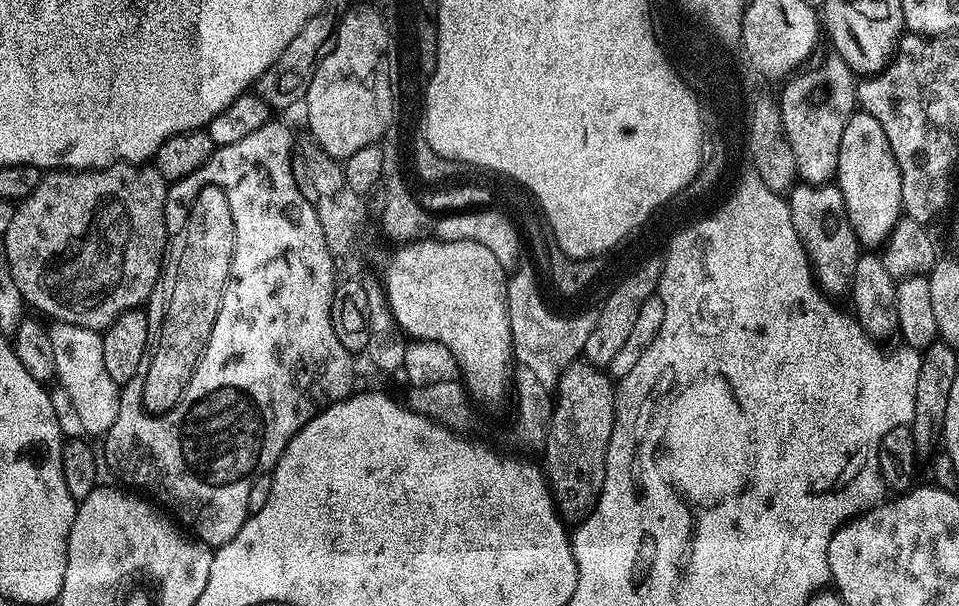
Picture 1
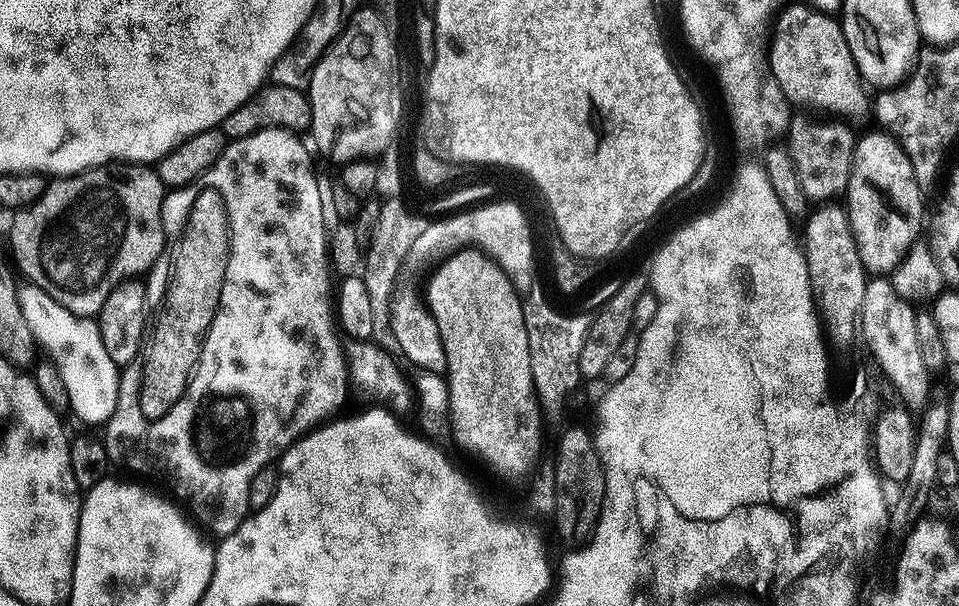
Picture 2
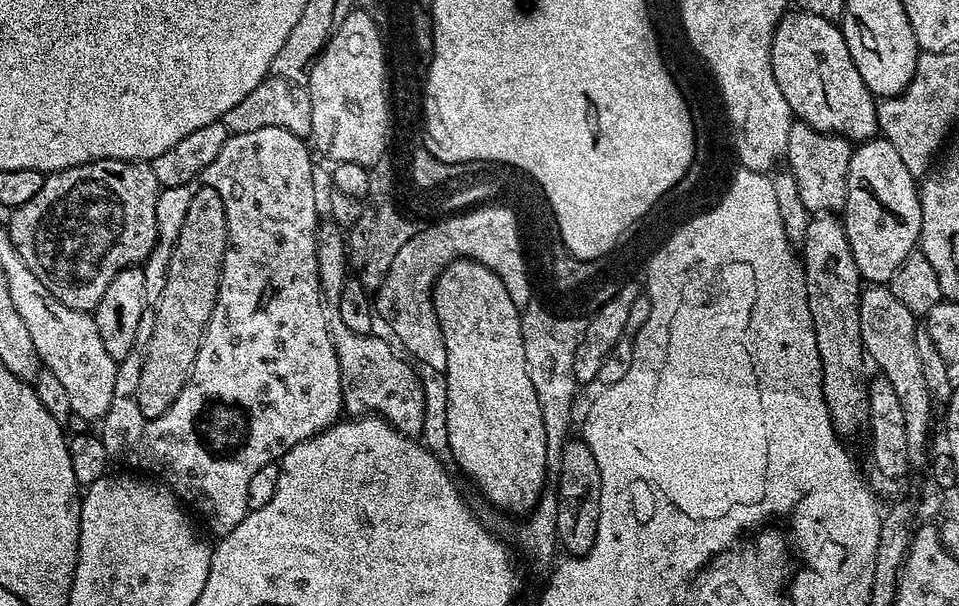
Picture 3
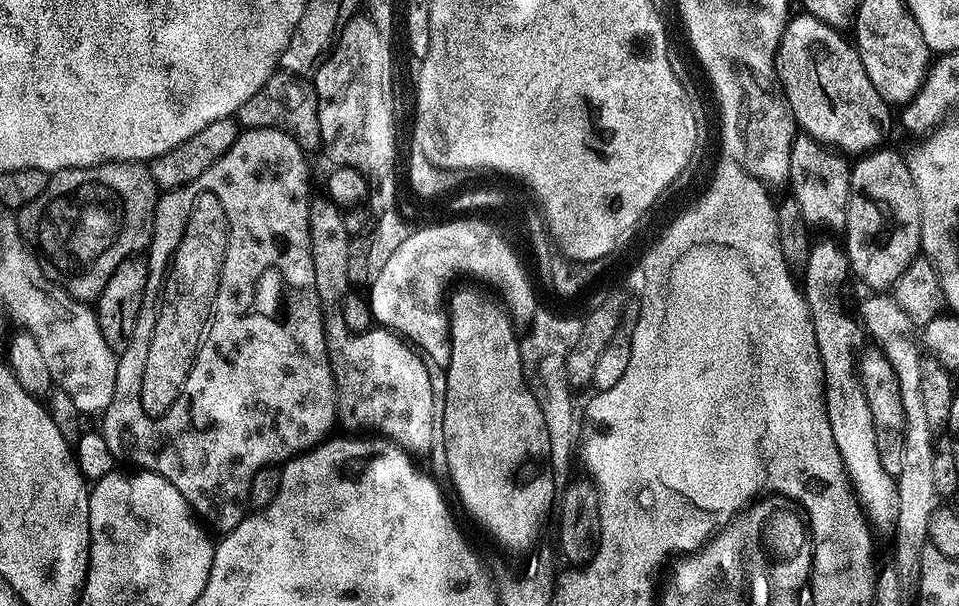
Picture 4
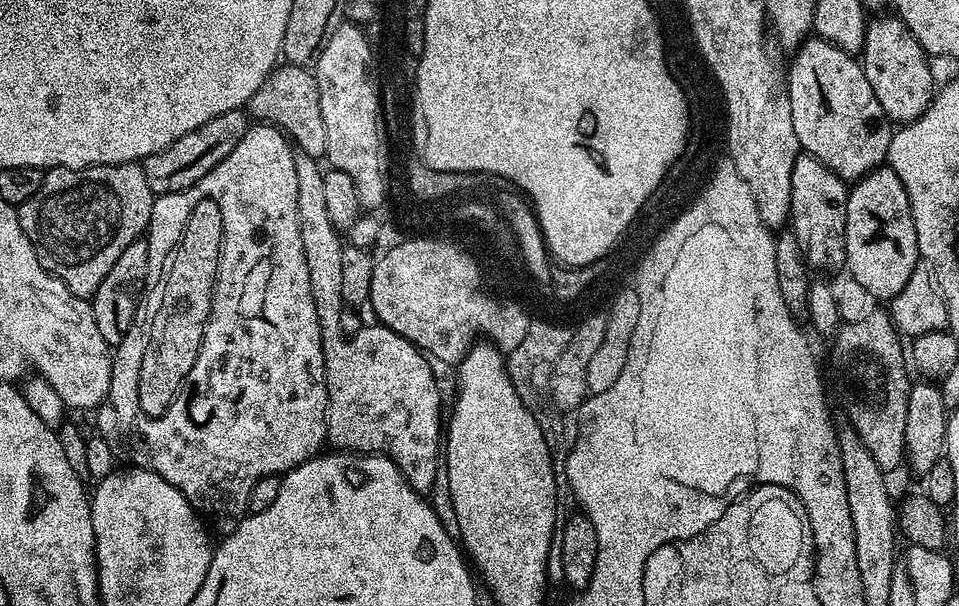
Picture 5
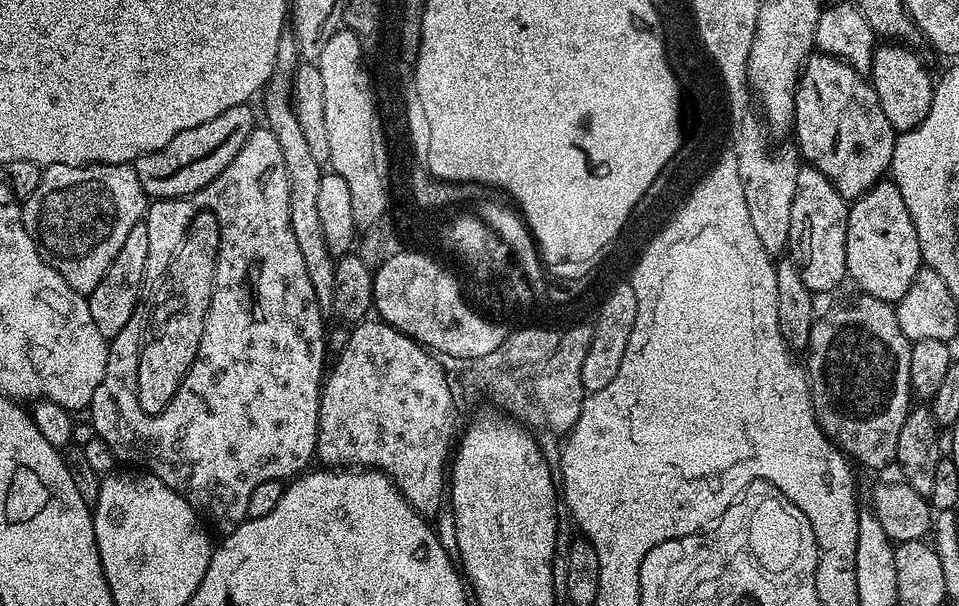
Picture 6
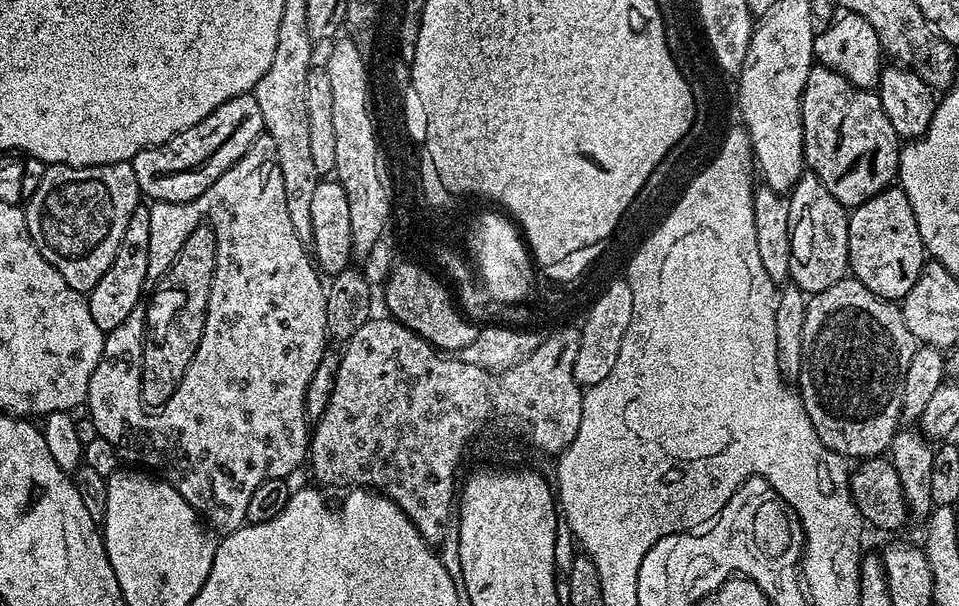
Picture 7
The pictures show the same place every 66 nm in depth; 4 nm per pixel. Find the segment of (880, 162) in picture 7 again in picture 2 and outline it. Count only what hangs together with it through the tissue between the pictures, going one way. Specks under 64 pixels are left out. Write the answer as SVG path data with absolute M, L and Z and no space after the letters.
M807 3L792 4L780 17L777 15L776 29L772 32L772 45L766 48L766 59L772 76L778 82L786 97L793 105L832 106L844 112L860 112L864 108L864 92L860 71L856 69L850 48L840 30L839 19L808 7Z

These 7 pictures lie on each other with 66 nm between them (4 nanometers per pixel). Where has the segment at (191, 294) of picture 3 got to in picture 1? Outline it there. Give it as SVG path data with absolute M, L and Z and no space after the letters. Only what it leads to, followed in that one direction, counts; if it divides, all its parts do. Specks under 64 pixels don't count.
M208 184L204 188L199 188L191 199L190 207L188 209L188 219L184 221L184 230L182 233L184 245L180 248L180 261L177 262L176 273L172 276L172 293L168 296L168 305L165 306L164 317L160 320L160 345L157 346L156 353L154 353L154 348L151 355L147 357L146 367L142 372L142 406L144 407L145 412L150 416L165 416L165 414L167 414L167 412L169 412L182 398L182 394L186 390L186 386L190 382L190 378L198 366L200 355L204 353L204 347L210 338L210 330L214 330L214 318L218 318L218 310L222 306L222 294L224 293L224 287L228 281L230 266L232 265L232 259L234 258L234 242L236 241L236 235L234 234L234 214L230 214L230 202L226 202L226 194L224 191L222 191L222 189L216 184Z

